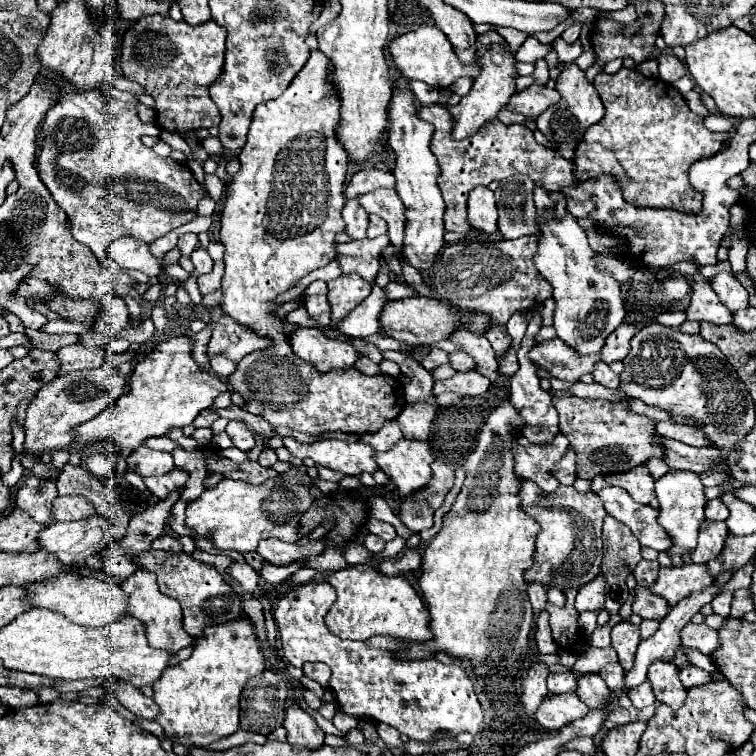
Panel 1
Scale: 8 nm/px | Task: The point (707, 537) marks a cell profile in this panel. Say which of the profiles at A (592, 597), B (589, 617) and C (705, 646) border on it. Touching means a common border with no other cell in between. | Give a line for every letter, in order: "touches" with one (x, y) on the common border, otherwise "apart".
A: apart
B: apart
C: apart

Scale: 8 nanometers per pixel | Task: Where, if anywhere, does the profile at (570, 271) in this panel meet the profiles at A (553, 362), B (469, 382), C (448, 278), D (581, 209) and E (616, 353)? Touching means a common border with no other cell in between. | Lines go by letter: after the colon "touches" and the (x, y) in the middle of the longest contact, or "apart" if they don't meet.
A: touches (575, 349)
B: apart
C: touches (538, 270)
D: touches (573, 215)
E: touches (610, 334)

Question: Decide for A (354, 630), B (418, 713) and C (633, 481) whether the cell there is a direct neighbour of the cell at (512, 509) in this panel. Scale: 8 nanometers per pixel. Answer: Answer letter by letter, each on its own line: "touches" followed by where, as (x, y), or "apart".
A: touches (428, 624)
B: touches (412, 659)
C: apart

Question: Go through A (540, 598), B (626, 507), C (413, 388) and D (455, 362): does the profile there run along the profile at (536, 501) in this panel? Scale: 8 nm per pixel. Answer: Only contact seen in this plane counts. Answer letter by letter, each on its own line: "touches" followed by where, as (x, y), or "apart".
A: touches (539, 582)
B: touches (602, 504)
C: apart
D: apart

